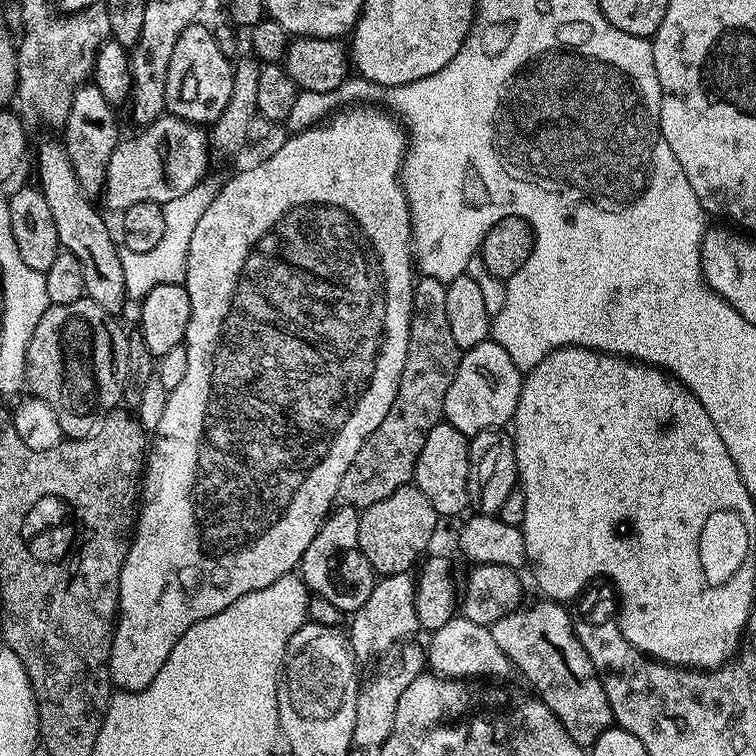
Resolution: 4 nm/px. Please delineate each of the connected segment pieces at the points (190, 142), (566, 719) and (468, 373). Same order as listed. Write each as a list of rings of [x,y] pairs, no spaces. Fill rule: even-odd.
[[[161,114],[157,120],[139,129],[140,136],[133,140],[121,139],[114,154],[110,154],[110,162],[106,166],[106,182],[102,193],[102,201],[110,211],[123,214],[130,206],[138,206],[138,202],[154,202],[164,205],[170,198],[178,198],[186,194],[186,190],[194,188],[205,179],[210,157],[210,136],[199,124],[191,124],[171,114]]]
[[[540,598],[529,608],[521,606],[499,618],[491,630],[502,654],[528,678],[531,691],[550,706],[558,722],[566,726],[566,734],[582,746],[591,746],[606,729],[613,727],[614,721],[606,690],[602,690],[586,650],[582,650],[582,642],[578,642],[573,617],[568,617],[564,608],[567,607],[563,603]]]
[[[483,340],[461,355],[454,382],[450,382],[450,390],[446,390],[443,419],[469,438],[491,428],[503,429],[513,423],[520,401],[521,383],[522,374],[518,366],[514,366],[510,354],[506,354],[495,340]]]

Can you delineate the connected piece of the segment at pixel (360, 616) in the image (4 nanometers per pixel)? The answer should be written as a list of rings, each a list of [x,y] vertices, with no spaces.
[[[403,572],[393,576],[379,577],[375,586],[370,590],[370,598],[366,598],[366,602],[362,602],[362,606],[356,612],[351,613],[350,624],[351,620],[352,629],[347,629],[346,635],[360,662],[372,660],[375,656],[383,657],[391,653],[401,642],[415,637],[412,635],[420,628],[416,613],[415,575],[412,572]]]

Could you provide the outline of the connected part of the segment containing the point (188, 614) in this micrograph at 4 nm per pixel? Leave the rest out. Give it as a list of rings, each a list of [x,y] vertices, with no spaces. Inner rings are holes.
[[[361,102],[355,106],[341,107],[319,126],[307,128],[289,135],[287,138],[289,140],[285,144],[277,143],[275,145],[277,148],[265,160],[260,160],[253,168],[248,168],[245,172],[230,177],[224,185],[221,183],[210,206],[206,206],[206,214],[202,214],[202,218],[198,218],[198,226],[194,226],[194,234],[190,234],[190,250],[186,258],[186,274],[183,283],[190,294],[190,322],[186,326],[183,342],[188,361],[186,370],[182,374],[182,382],[178,382],[178,386],[174,386],[174,390],[168,393],[166,410],[162,410],[162,422],[158,422],[156,431],[150,440],[150,451],[147,453],[142,473],[142,499],[138,504],[138,519],[120,575],[120,611],[112,634],[108,669],[113,685],[121,692],[137,692],[150,686],[150,682],[154,682],[155,676],[158,675],[158,670],[162,670],[162,662],[166,662],[166,658],[170,658],[170,650],[174,650],[178,638],[182,638],[182,634],[186,634],[186,630],[190,630],[190,626],[194,626],[194,622],[202,622],[202,618],[210,618],[214,614],[226,610],[226,606],[230,606],[230,602],[238,602],[238,598],[242,598],[254,590],[262,590],[266,586],[270,586],[270,582],[278,582],[278,578],[297,571],[300,560],[306,554],[306,546],[310,546],[310,542],[314,542],[314,534],[318,534],[318,530],[324,525],[324,519],[328,517],[329,512],[333,511],[334,505],[337,503],[342,478],[346,474],[346,470],[350,470],[350,462],[354,462],[354,454],[358,454],[358,450],[362,450],[362,446],[370,438],[370,434],[374,434],[374,430],[378,430],[378,422],[382,422],[382,418],[386,418],[386,414],[390,410],[390,406],[394,406],[394,398],[398,394],[398,386],[402,378],[402,370],[406,366],[406,354],[408,353],[408,335],[412,325],[412,289],[414,287],[412,215],[408,209],[408,199],[404,188],[400,185],[400,168],[404,165],[404,153],[408,151],[407,131],[393,113],[383,107]]]

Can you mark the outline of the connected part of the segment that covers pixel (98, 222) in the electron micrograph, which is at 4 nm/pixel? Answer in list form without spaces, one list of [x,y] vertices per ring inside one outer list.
[[[59,139],[44,140],[37,146],[36,172],[40,175],[40,192],[50,206],[50,214],[54,214],[54,226],[58,226],[61,249],[72,252],[74,258],[78,258],[84,296],[108,312],[119,313],[119,308],[126,304],[126,278],[122,275],[121,249],[114,239],[114,232],[108,229],[107,222],[96,213],[96,208],[92,205],[95,203],[84,193],[82,186],[78,186],[70,158]]]

